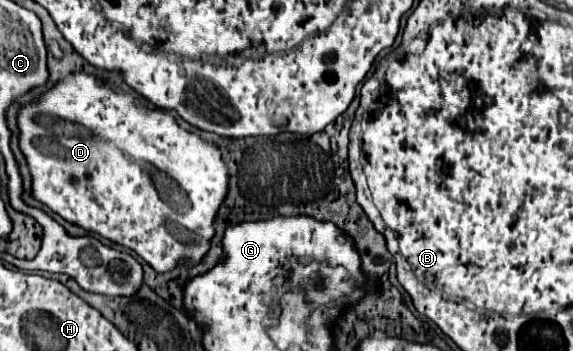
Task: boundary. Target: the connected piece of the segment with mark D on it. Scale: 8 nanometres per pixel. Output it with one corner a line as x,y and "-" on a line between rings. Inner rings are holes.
70,73
54,83
52,89
46,89
32,103
18,109
16,125
20,131
18,145
32,177
30,195
36,201
50,207
68,223
138,253
158,273
172,271
178,265
192,269
204,259
214,237
216,213
228,195
230,179
222,153
212,141
180,127
168,111
148,109
132,95
118,93
108,81
92,73
-
148,167
172,177
186,193
190,205
172,207
162,201

